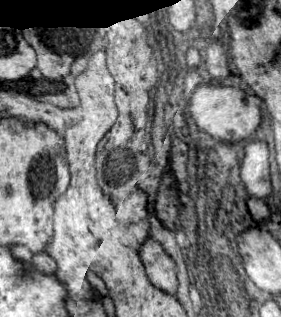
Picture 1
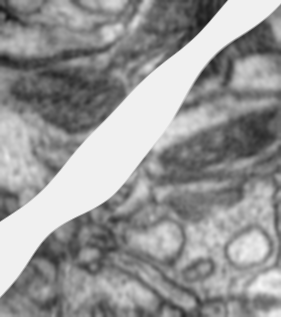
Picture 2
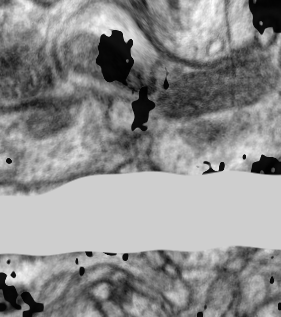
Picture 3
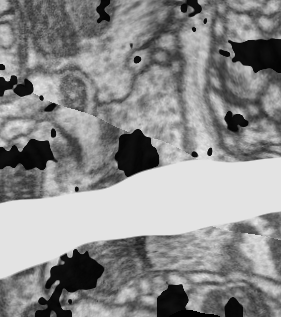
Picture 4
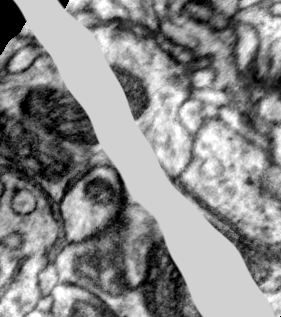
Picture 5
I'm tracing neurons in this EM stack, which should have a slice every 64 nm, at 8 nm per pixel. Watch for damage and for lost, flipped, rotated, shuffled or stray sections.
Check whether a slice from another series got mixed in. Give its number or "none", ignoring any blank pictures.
1

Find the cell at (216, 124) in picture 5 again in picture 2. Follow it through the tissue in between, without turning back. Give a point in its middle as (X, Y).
(214, 212)

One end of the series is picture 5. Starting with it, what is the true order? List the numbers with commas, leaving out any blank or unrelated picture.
5, 4, 3, 2

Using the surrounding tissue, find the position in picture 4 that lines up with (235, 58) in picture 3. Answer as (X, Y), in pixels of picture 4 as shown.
(23, 8)

